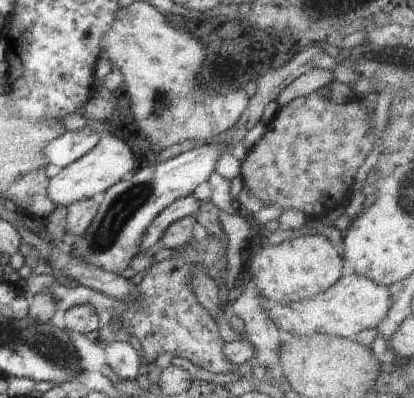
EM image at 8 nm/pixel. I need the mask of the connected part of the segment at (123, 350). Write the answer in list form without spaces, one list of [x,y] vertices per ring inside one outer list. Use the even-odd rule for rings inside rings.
[[[113,342],[105,347],[106,369],[121,379],[140,379],[141,361],[129,342]]]

